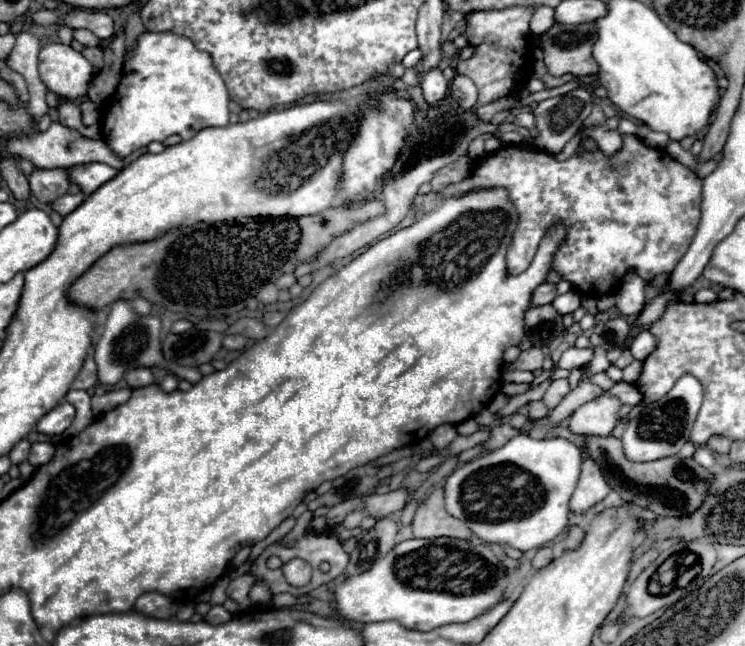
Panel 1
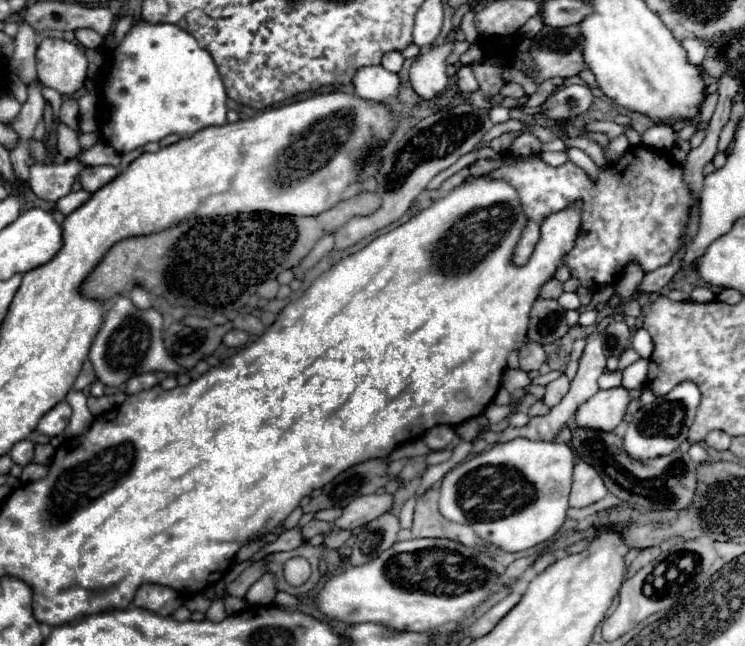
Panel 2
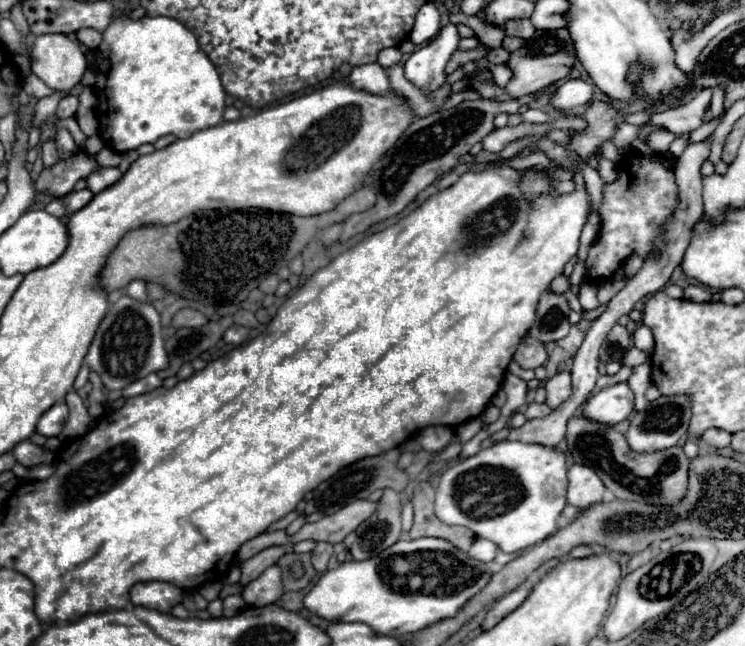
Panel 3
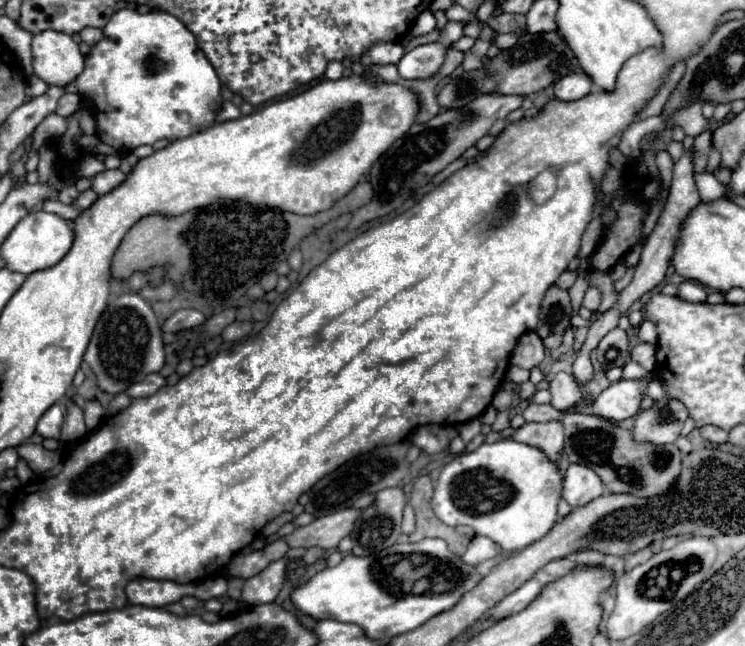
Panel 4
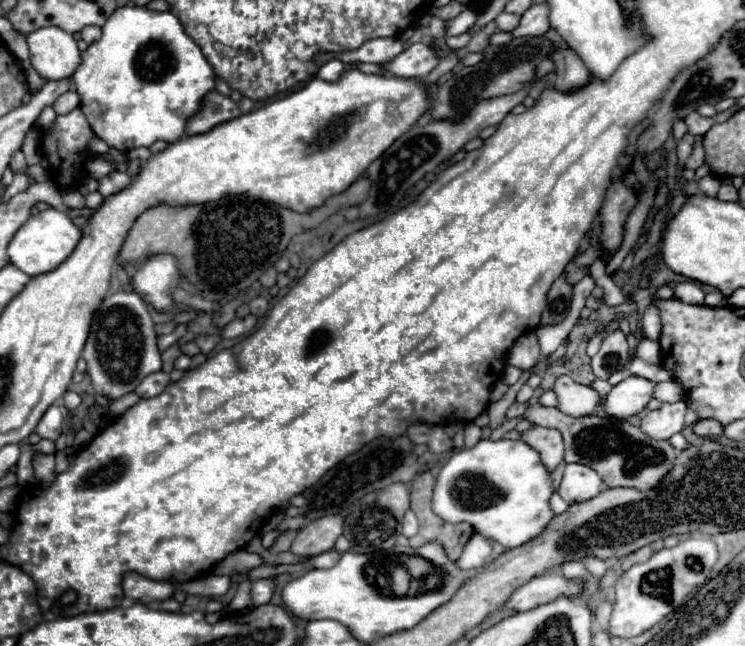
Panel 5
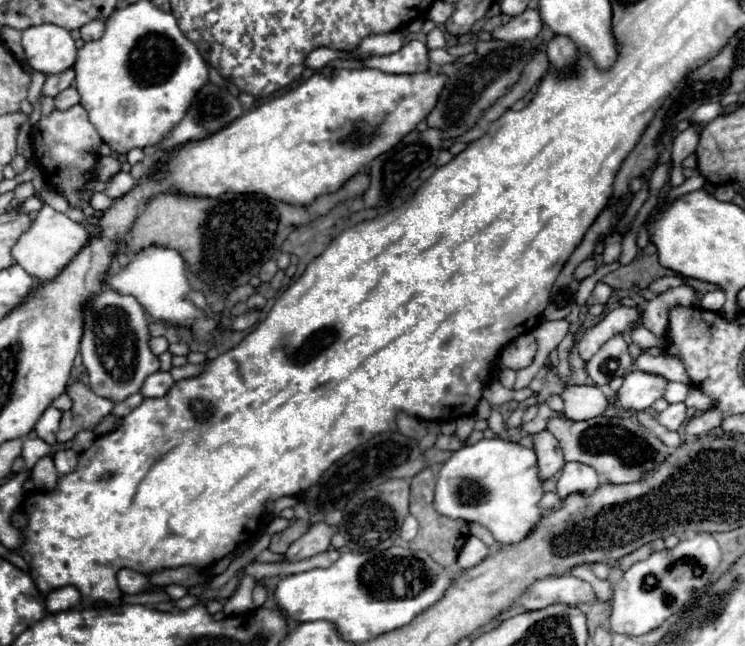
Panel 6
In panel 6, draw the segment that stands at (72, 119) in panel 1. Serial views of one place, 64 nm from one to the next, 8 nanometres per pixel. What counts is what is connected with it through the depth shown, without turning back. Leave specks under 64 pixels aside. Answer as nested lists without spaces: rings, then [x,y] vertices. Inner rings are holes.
[[[74,86],[66,88],[64,92],[60,92],[60,94],[54,98],[54,106],[56,106],[56,110],[68,110],[68,108],[76,106],[78,102],[80,102],[80,94],[76,92]]]

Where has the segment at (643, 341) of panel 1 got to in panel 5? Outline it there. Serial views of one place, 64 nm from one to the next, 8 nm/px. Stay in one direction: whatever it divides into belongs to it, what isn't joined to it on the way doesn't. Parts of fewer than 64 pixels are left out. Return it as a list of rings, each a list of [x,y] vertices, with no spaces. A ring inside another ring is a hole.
[[[650,304],[648,310],[644,312],[640,326],[644,328],[648,340],[658,340],[658,336],[660,336],[660,316],[658,316],[658,308],[654,304]]]

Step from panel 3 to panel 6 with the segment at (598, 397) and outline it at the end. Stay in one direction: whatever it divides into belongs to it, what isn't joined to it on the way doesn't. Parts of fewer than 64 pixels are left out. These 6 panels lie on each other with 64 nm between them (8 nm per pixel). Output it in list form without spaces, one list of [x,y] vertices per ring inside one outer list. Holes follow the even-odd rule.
[[[628,372],[624,376],[624,384],[616,392],[614,406],[628,412],[642,412],[652,406],[654,400],[662,398],[666,380],[662,376],[644,374],[644,372]]]

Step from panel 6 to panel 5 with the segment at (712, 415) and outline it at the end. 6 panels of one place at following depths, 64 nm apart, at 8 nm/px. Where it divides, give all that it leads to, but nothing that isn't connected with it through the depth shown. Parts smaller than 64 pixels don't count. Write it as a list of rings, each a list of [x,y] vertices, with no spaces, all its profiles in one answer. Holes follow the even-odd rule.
[[[698,420],[698,422],[694,424],[694,432],[696,432],[698,436],[718,440],[718,438],[724,434],[724,428],[722,428],[716,420]]]

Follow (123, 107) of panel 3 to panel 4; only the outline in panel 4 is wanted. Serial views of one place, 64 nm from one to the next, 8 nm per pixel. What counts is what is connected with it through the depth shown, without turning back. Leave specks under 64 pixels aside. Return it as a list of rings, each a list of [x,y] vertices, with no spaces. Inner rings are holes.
[[[128,8],[118,10],[112,16],[112,20],[106,24],[102,40],[96,46],[92,46],[92,50],[88,52],[88,56],[86,56],[86,68],[76,78],[76,86],[78,86],[78,92],[82,96],[86,96],[86,98],[92,100],[90,110],[92,110],[92,116],[96,120],[96,134],[98,134],[98,138],[104,144],[110,144],[114,150],[120,150],[120,148],[134,150],[134,148],[138,148],[142,144],[154,144],[156,140],[162,140],[162,138],[166,138],[166,140],[186,138],[186,136],[190,136],[194,132],[200,132],[200,130],[212,126],[216,122],[216,120],[212,120],[212,116],[216,116],[216,108],[220,108],[220,104],[222,104],[222,94],[220,94],[222,84],[220,84],[220,80],[216,76],[216,70],[212,68],[212,64],[208,62],[208,58],[204,56],[204,52],[198,48],[196,38],[192,36],[192,32],[188,32],[188,28],[180,20],[176,20],[176,16],[166,14],[166,12],[146,12],[146,14],[140,14],[140,12],[128,10]]]

